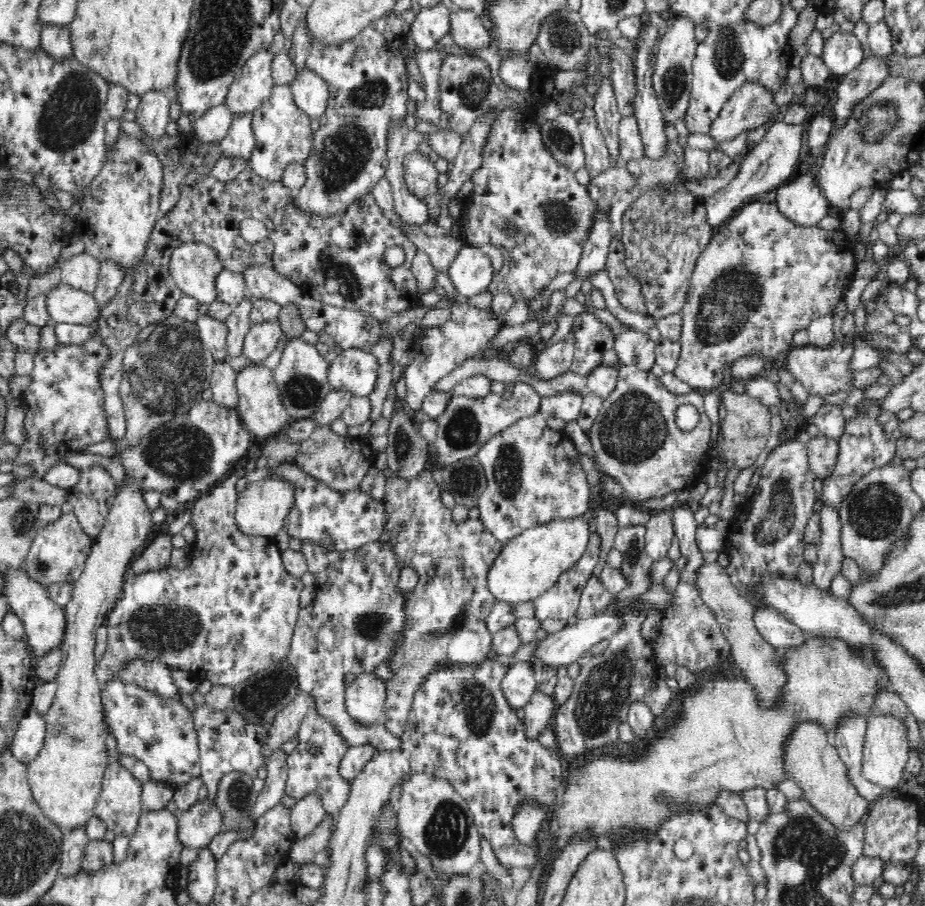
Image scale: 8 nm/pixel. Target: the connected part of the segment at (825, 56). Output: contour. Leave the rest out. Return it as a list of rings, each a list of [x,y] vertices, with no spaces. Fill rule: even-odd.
[[[834,32],[824,40],[822,59],[832,75],[850,74],[864,61],[861,42],[852,33]]]

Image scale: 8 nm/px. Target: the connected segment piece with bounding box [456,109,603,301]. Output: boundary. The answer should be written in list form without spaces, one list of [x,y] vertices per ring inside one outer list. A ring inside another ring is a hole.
[[[519,109],[498,112],[482,143],[482,164],[469,179],[474,186],[470,196],[462,199],[460,217],[456,221],[464,244],[493,244],[505,257],[504,270],[493,274],[487,288],[492,295],[505,293],[512,295],[514,301],[530,301],[540,295],[558,274],[573,272],[603,203],[592,200],[588,185],[576,181],[574,172],[552,157],[542,142],[539,124],[528,120]]]

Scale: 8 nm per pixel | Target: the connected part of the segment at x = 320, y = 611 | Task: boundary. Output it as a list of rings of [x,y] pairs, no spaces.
[[[379,540],[370,542],[356,551],[338,553],[316,546],[313,542],[302,542],[303,556],[306,558],[307,570],[315,576],[315,596],[311,604],[301,608],[297,626],[287,655],[287,662],[296,667],[298,688],[315,702],[312,714],[318,714],[317,719],[326,719],[335,732],[343,738],[348,747],[370,745],[376,751],[400,749],[398,736],[390,734],[382,723],[374,724],[371,728],[358,725],[347,713],[345,707],[346,674],[356,676],[364,672],[373,672],[385,656],[390,654],[390,642],[399,637],[403,628],[405,616],[402,610],[404,601],[411,591],[402,593],[398,589],[400,570],[390,545],[384,545]]]

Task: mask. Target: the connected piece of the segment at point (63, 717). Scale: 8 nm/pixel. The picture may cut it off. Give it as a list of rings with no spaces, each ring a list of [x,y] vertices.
[[[124,478],[123,490],[114,495],[114,503],[109,508],[106,525],[98,538],[92,544],[90,555],[85,568],[78,580],[74,581],[71,599],[63,606],[66,628],[62,638],[62,660],[56,676],[58,688],[50,710],[43,716],[46,721],[45,739],[36,758],[27,764],[27,780],[30,783],[34,801],[40,805],[46,816],[50,817],[60,829],[66,831],[74,827],[85,825],[87,820],[94,816],[94,808],[99,794],[102,792],[102,781],[110,764],[109,746],[106,742],[106,726],[101,701],[102,684],[97,680],[94,672],[94,646],[96,646],[96,630],[104,624],[105,616],[120,598],[125,578],[130,574],[130,560],[152,531],[154,523],[151,511],[144,502],[143,494],[137,486],[129,484],[131,480]]]

